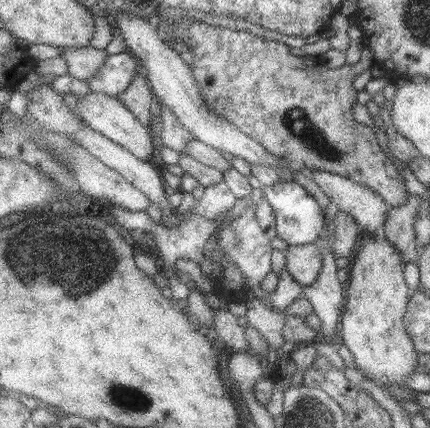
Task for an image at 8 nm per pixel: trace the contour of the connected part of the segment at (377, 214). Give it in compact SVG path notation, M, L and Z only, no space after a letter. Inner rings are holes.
M303 167L301 170L328 197L332 197L339 210L352 215L365 232L375 234L390 217L391 205L387 200L359 182L329 171Z

